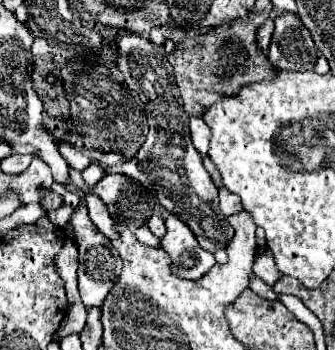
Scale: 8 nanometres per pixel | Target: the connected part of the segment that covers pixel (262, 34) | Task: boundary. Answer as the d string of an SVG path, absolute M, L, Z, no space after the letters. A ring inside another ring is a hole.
M273 16L259 28L259 32L257 32L257 42L259 42L259 46L267 52L267 48L269 48L269 44L271 44L271 32L275 30L275 24L273 24Z

